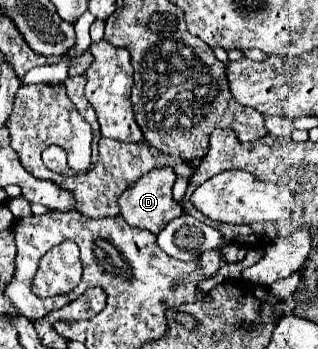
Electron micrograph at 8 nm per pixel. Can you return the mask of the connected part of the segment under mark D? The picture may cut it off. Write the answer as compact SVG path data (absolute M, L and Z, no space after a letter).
M157 167L151 173L143 175L133 187L129 187L121 199L121 217L127 221L127 225L131 227L139 227L139 229L147 229L151 233L159 233L169 221L173 221L175 217L183 215L183 209L173 201L171 197L171 187L175 183L175 173L169 167Z

